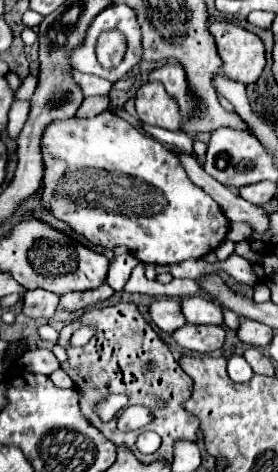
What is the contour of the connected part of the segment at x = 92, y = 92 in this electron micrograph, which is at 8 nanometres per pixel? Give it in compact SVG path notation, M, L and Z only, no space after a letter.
M70 68L70 74L74 80L80 82L80 88L86 92L84 96L96 96L96 94L108 94L110 88L112 88L112 82L110 80L104 80L100 76L94 76L94 74L82 74Z

